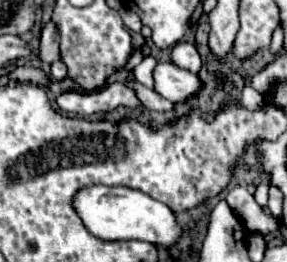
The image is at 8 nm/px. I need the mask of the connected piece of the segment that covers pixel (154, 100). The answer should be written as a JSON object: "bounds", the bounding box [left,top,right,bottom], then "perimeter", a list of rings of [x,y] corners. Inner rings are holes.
{"bounds":[126,80,174,112],"perimeter":[[[128,80],[126,86],[130,86],[136,92],[136,96],[140,98],[140,102],[146,104],[148,108],[152,108],[152,110],[164,110],[164,112],[174,110],[174,104],[170,100],[166,100],[166,98],[160,98],[154,90],[148,90],[146,86],[142,86],[142,84],[134,82],[134,80]]]}

